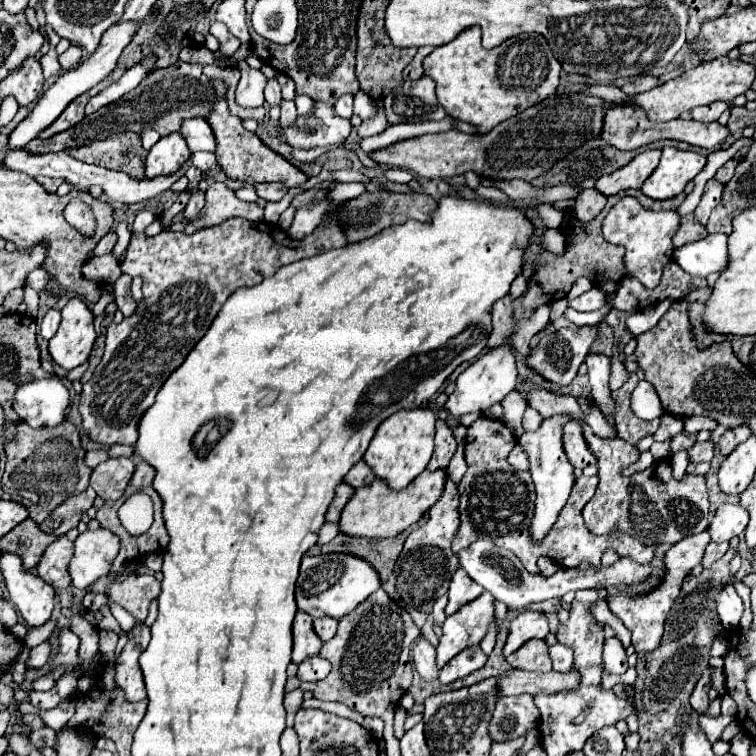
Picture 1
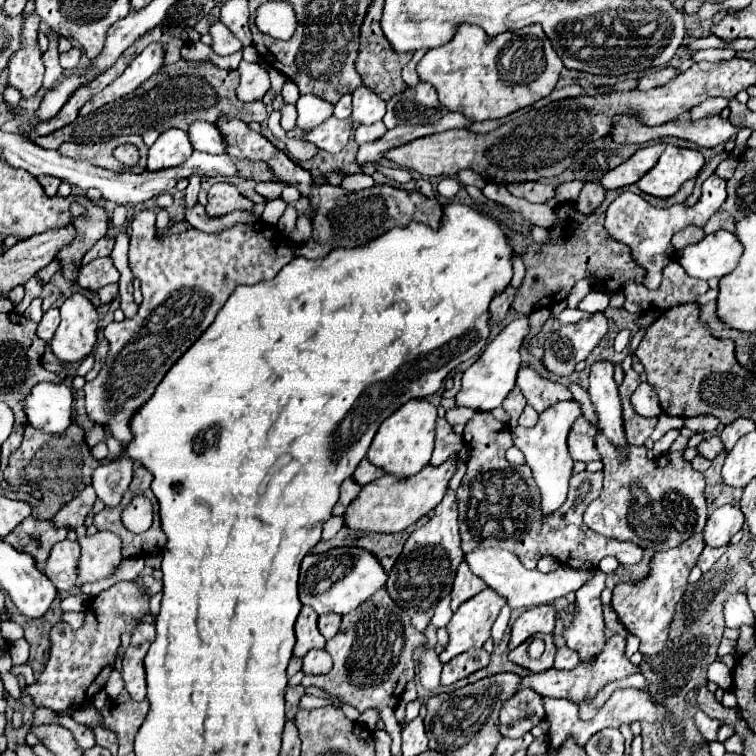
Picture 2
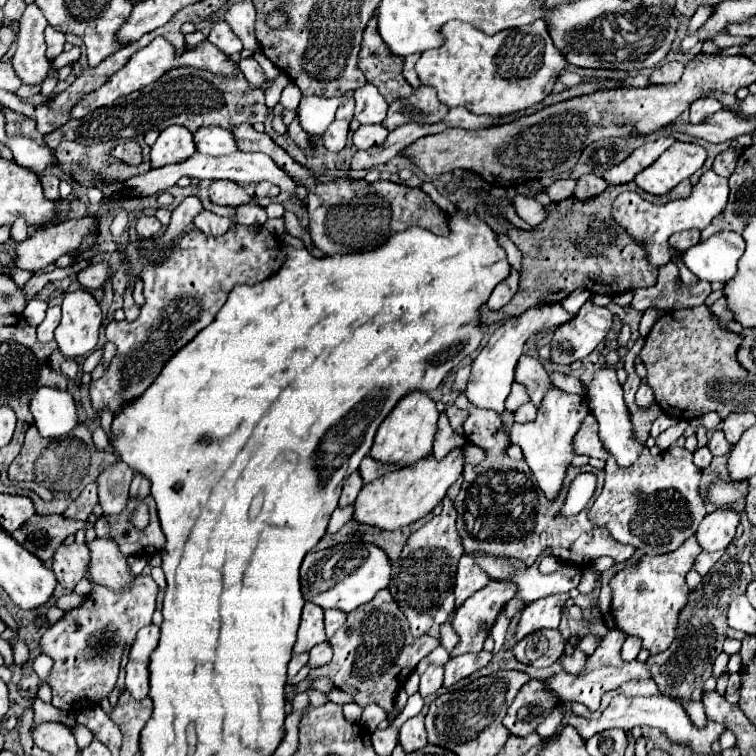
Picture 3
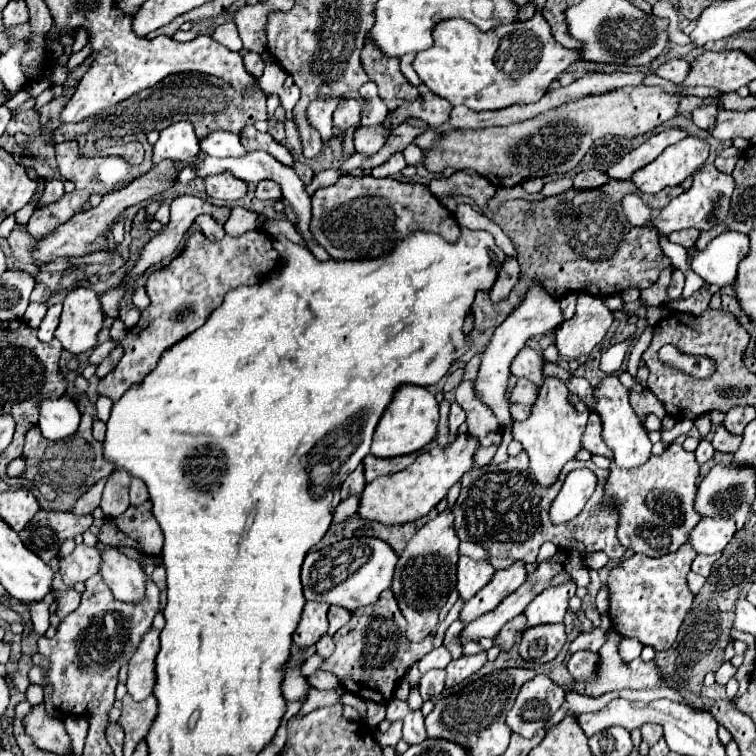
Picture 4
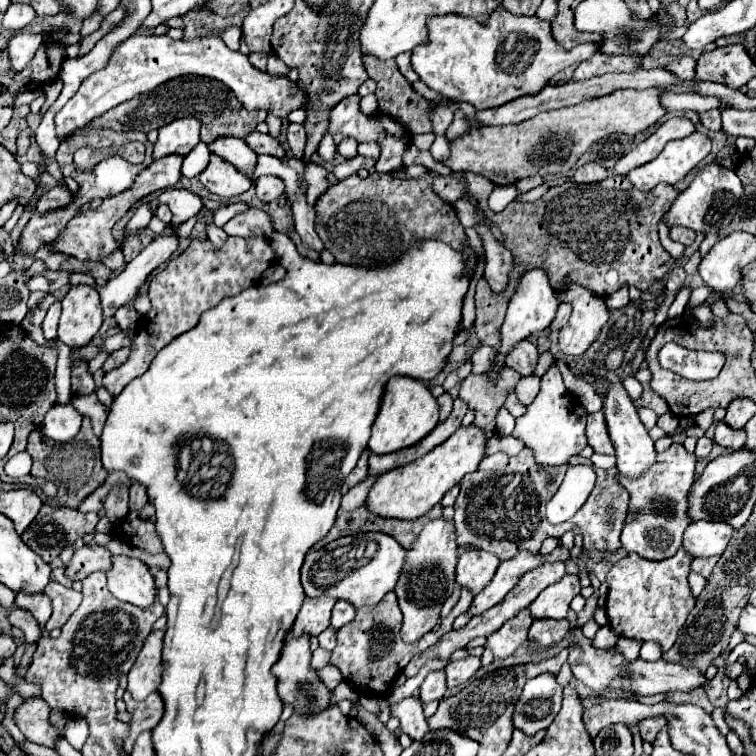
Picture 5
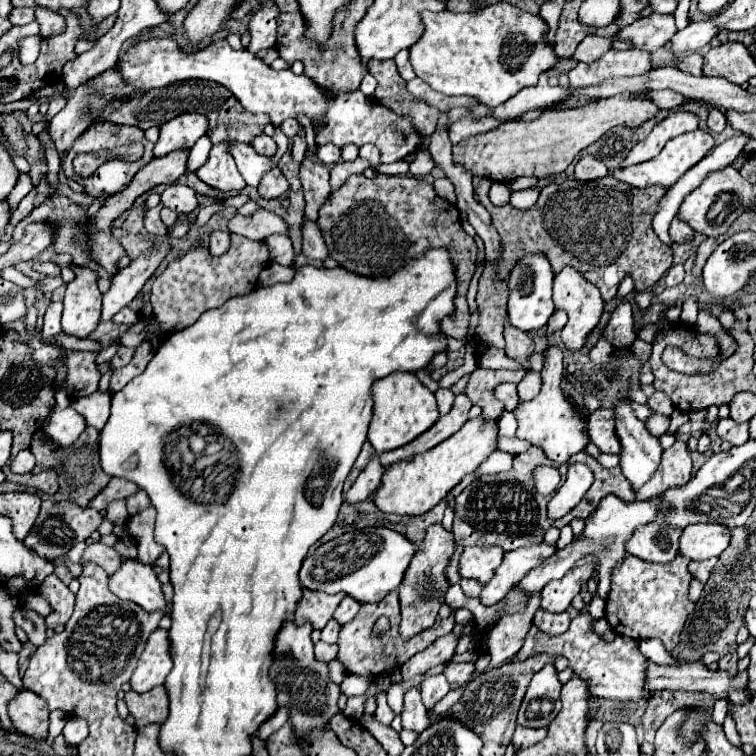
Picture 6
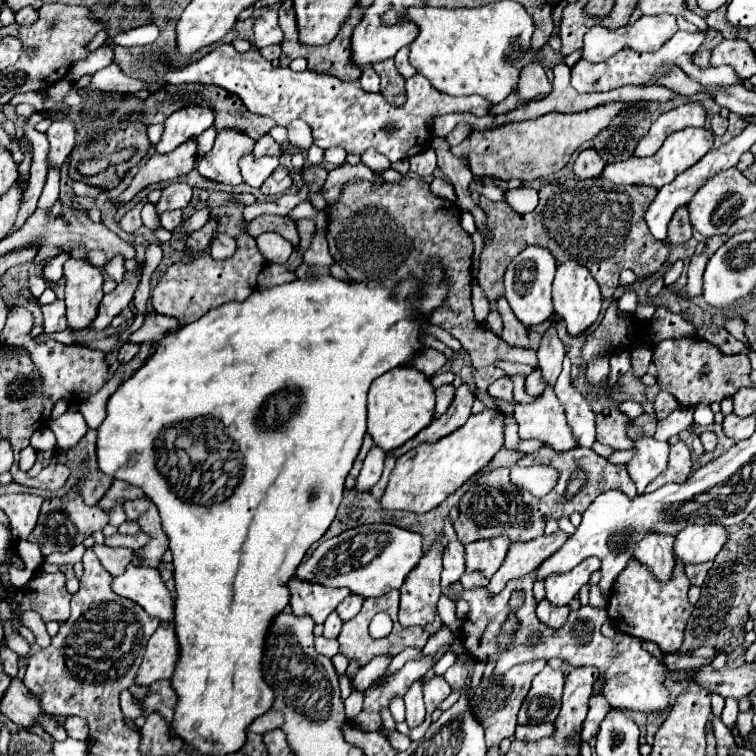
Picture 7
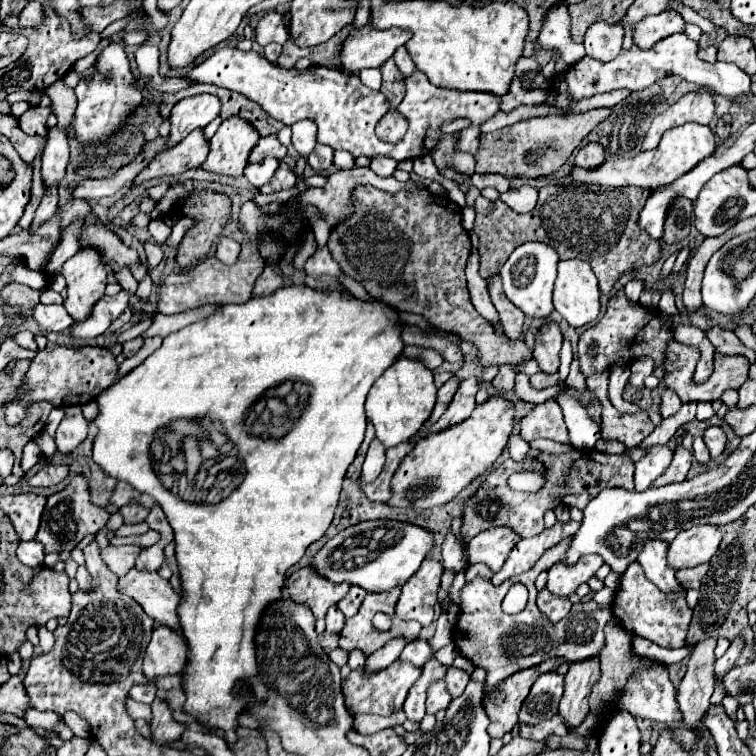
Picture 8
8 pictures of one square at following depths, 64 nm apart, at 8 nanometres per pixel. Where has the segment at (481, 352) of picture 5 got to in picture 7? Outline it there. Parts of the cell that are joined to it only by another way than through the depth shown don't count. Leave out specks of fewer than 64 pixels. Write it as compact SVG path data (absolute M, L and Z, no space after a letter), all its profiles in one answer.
M504 360L494 362L494 366L498 366L498 368L501 368L504 372L508 372L508 374L525 374L526 376L536 369L525 364L517 364L516 362L504 362Z

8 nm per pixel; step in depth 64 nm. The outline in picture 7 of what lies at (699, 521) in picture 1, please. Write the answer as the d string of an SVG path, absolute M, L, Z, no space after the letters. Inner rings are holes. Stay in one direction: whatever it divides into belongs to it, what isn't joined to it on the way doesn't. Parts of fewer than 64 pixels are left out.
M500 300L500 314L504 320L504 330L502 330L504 342L518 348L530 348L528 330L516 320L516 316L512 316L512 308L508 308L506 300ZM676 442L674 446L670 446L670 456L668 456L668 466L662 474L658 474L644 490L644 494L658 490L660 486L668 484L668 482L686 482L690 476L690 468L692 468L692 460L690 460L690 450L684 442ZM648 532L640 542L636 542L634 558L646 564L658 580L668 580L674 568L674 536Z

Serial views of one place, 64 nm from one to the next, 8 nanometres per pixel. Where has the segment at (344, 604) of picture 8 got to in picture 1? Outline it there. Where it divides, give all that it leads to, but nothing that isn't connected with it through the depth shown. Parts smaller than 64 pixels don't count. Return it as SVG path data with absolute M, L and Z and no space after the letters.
M320 618L320 620L312 622L312 628L318 634L318 638L322 642L326 642L336 634L336 624L338 624L338 620L334 620L334 618Z

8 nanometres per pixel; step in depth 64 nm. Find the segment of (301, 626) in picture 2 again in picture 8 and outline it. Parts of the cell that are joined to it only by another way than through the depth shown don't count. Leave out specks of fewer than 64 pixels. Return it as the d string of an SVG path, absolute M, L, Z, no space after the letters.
M306 566L288 576L286 588L290 600L308 606L316 618L324 618L328 608L340 602L348 594L350 584L328 584L328 580L320 580L320 576L312 576L312 572L308 572Z

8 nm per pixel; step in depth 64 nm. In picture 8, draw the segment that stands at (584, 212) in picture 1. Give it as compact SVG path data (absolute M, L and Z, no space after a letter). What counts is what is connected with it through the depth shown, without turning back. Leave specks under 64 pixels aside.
M586 144L584 148L580 148L580 152L576 154L576 162L578 168L586 168L586 170L594 170L600 164L604 164L604 148L600 148L600 144Z

